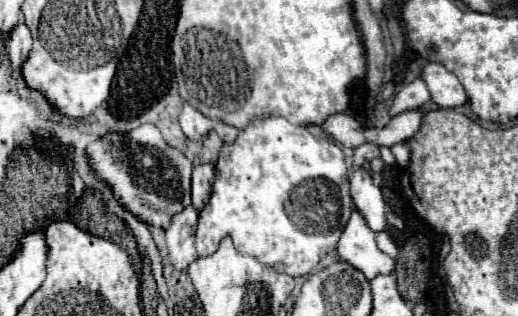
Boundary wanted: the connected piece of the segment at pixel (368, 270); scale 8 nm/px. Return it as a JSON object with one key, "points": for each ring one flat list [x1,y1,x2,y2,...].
{"points":[[352,209,350,221,336,245,336,253,342,261,362,271,366,279,374,279,376,275,386,275,396,269,396,261,376,247,374,231,358,209]]}

